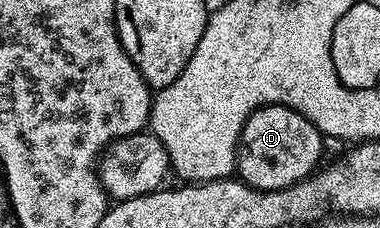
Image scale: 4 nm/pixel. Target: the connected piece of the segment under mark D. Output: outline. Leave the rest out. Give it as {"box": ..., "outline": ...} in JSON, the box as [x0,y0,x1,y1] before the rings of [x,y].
{"box":[235,104,325,192],"outline":[[[265,104],[254,109],[242,126],[236,142],[235,175],[259,192],[289,188],[317,171],[324,143],[325,137],[302,114],[281,104]]]}

